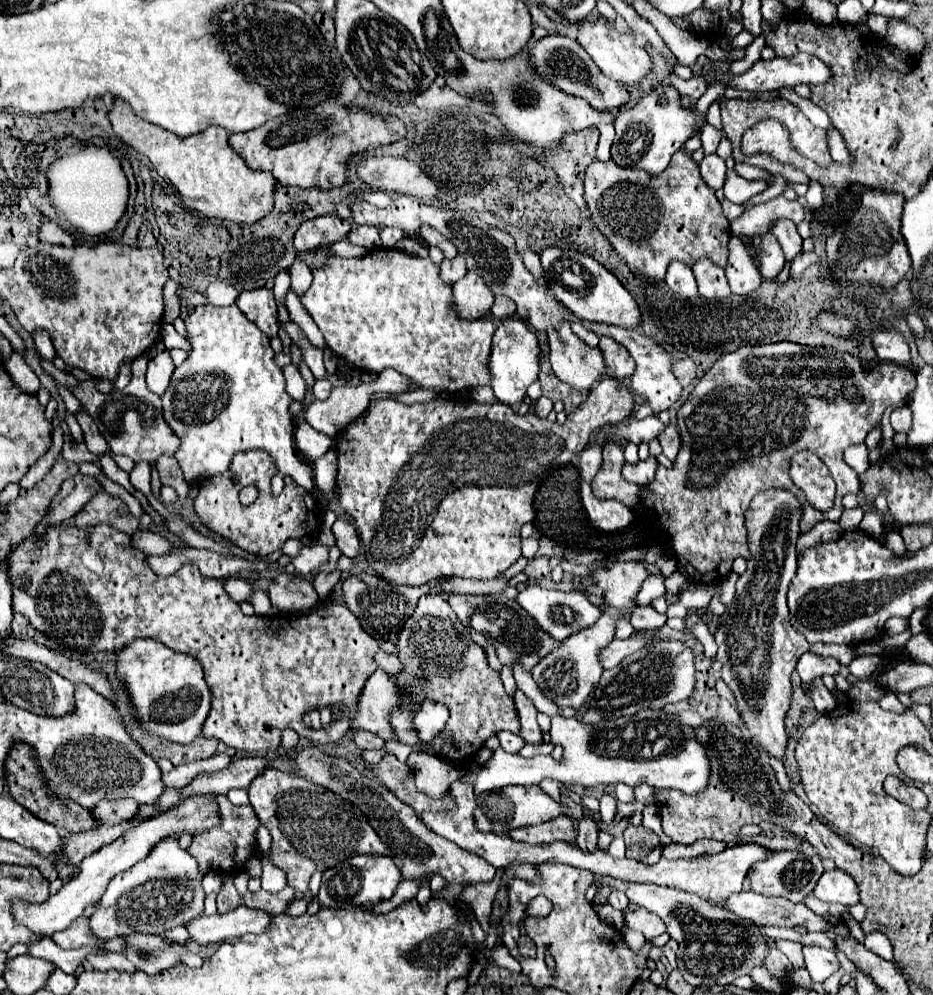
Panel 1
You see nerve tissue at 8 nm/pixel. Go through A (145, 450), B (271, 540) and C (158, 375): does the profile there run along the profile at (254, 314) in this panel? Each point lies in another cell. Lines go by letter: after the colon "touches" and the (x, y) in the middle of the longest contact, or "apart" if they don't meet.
A: touches (170, 426)
B: touches (271, 478)
C: touches (169, 380)

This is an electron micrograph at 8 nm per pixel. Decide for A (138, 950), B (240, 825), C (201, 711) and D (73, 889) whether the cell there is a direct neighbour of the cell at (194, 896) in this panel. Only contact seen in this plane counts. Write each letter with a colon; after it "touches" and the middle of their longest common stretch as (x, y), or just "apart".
A: touches (143, 933)
B: touches (196, 861)
C: apart
D: touches (136, 864)

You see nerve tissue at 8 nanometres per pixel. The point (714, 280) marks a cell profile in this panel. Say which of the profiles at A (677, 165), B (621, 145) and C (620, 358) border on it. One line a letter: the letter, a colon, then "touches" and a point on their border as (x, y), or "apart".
A: touches (709, 260)
B: apart
C: apart

